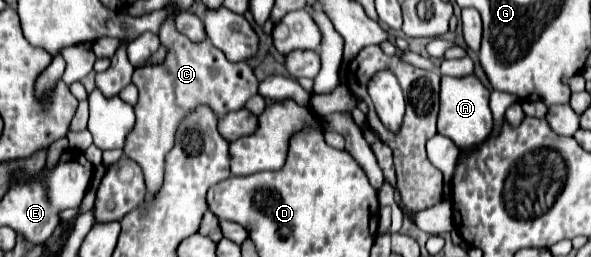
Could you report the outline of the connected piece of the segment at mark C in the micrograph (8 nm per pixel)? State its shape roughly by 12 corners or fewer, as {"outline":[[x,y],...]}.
{"outline":[[174,20],[160,66],[134,70],[136,124],[124,154],[162,186],[178,124],[218,116],[258,94],[248,62],[228,62]]}

